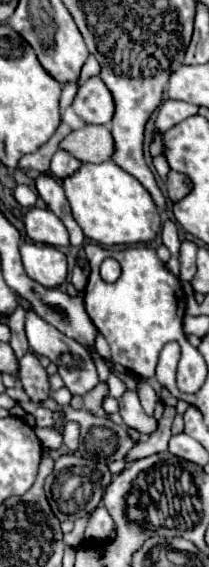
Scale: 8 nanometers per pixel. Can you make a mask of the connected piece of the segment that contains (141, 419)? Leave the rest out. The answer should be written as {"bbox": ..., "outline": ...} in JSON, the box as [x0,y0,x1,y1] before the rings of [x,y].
{"bbox":[120,389,156,433],"outline":[[[128,389],[122,397],[120,397],[120,415],[124,419],[124,423],[128,427],[138,429],[140,433],[154,433],[156,431],[156,419],[148,417],[140,405],[138,393]]]}

